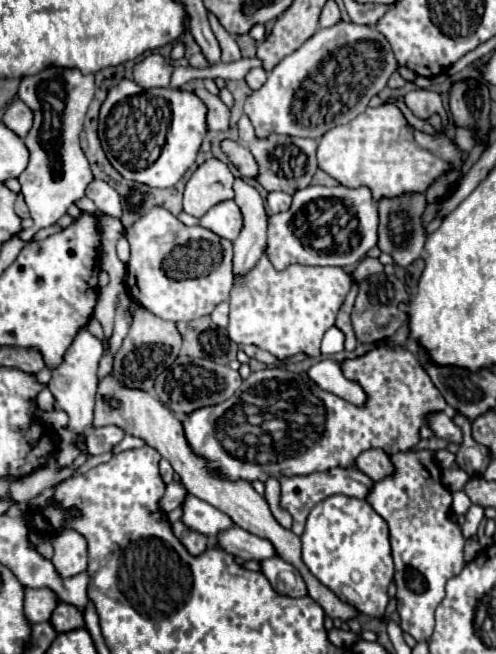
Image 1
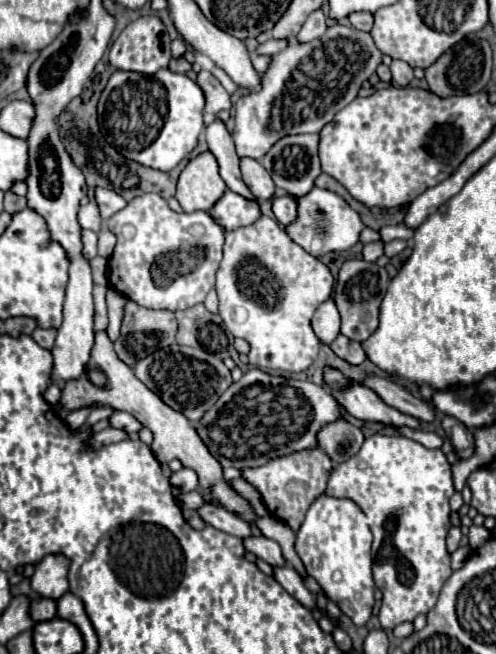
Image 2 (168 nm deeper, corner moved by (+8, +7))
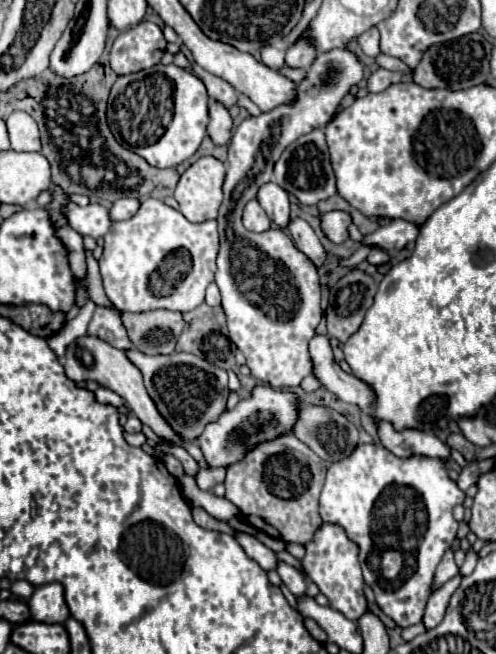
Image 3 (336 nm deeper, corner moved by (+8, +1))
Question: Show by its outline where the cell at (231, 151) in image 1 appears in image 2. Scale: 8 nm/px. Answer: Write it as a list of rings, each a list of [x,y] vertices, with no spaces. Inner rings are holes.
[[[241,158],[241,172],[243,172],[243,182],[249,186],[249,190],[255,194],[259,200],[271,200],[275,184],[265,172],[265,168],[253,160],[253,158]]]

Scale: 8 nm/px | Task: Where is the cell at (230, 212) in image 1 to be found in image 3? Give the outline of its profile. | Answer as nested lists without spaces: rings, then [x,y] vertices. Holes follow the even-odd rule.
[[[257,200],[249,202],[243,210],[243,224],[251,232],[265,232],[271,228],[271,220],[267,218],[265,210],[259,206]]]

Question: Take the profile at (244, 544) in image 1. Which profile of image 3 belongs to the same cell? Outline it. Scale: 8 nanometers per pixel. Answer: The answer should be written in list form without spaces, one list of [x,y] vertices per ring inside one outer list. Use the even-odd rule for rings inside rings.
[[[279,562],[277,572],[279,572],[283,584],[291,590],[293,596],[297,596],[297,598],[307,596],[307,582],[305,582],[305,578],[303,578],[293,566],[289,566],[289,564],[285,564],[285,562]]]

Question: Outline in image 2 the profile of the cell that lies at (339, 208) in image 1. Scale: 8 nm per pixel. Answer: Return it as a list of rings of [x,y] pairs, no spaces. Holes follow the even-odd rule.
[[[313,188],[305,196],[297,198],[297,216],[291,224],[285,226],[285,234],[299,244],[305,252],[319,258],[331,252],[349,250],[359,242],[359,234],[365,228],[361,216],[335,192],[325,188]]]

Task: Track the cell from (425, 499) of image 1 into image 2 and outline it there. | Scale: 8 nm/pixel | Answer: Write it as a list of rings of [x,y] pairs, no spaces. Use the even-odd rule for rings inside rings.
[[[373,434],[365,440],[355,456],[335,466],[325,492],[329,496],[351,498],[357,502],[357,506],[367,516],[367,524],[373,530],[373,578],[383,592],[383,606],[379,612],[381,626],[395,628],[401,622],[413,622],[419,614],[427,614],[435,606],[443,582],[453,572],[445,538],[451,528],[449,498],[455,490],[451,480],[451,464],[447,462],[445,454],[441,450],[425,448],[423,444],[405,436]]]

